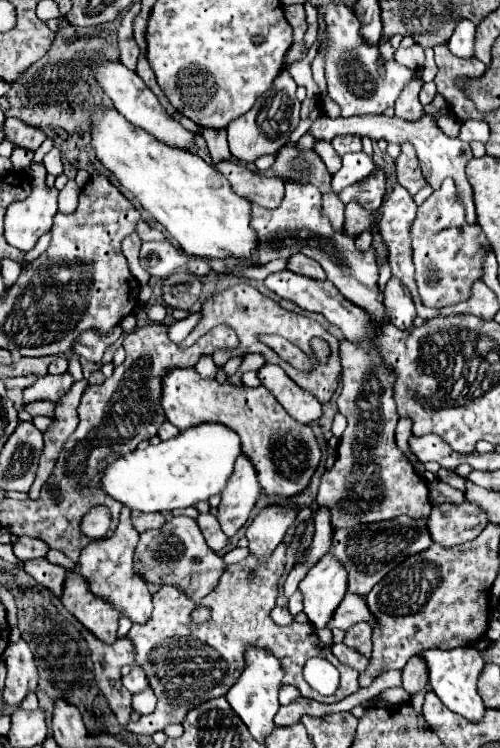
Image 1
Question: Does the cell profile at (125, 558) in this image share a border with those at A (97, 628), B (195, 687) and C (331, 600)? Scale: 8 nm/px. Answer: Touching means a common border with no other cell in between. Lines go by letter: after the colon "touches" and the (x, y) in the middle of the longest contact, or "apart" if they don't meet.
A: touches (95, 596)
B: touches (149, 616)
C: apart

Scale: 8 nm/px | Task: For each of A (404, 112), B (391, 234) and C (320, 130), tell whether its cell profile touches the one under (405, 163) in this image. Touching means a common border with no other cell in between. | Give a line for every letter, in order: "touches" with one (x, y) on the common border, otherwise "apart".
A: apart
B: touches (405, 189)
C: touches (417, 159)

